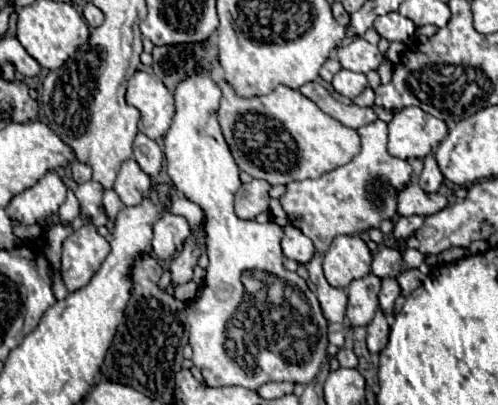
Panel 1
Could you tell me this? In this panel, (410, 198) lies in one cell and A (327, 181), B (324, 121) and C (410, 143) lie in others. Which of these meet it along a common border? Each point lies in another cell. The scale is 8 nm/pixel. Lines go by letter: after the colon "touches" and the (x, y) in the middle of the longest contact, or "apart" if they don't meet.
A: touches (397, 196)
B: apart
C: apart

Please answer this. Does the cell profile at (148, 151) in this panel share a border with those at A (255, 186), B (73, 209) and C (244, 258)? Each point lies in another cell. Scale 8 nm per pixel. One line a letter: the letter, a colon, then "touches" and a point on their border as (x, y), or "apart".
A: apart
B: apart
C: touches (163, 152)

